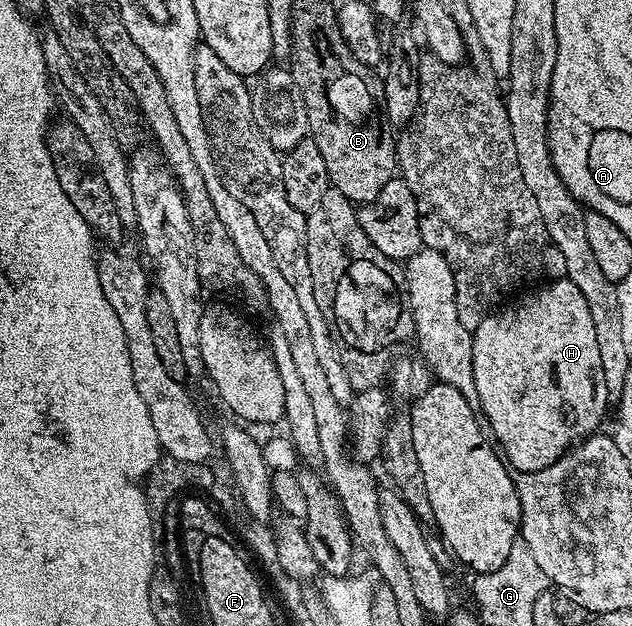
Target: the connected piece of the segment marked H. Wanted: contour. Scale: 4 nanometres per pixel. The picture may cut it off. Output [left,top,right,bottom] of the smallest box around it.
[472,277,612,472]

